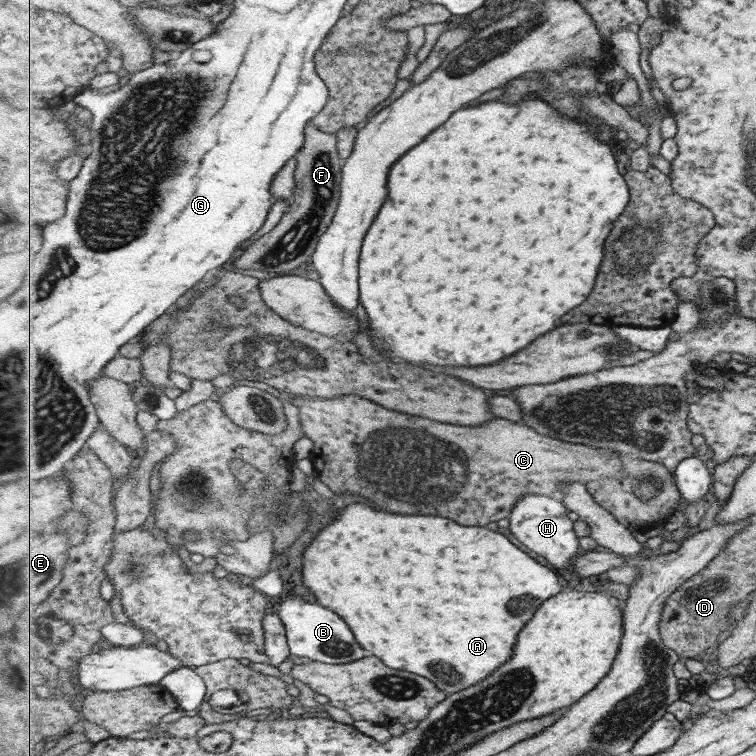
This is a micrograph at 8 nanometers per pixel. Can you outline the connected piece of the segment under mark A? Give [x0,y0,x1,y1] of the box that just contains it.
[302,502,567,696]

